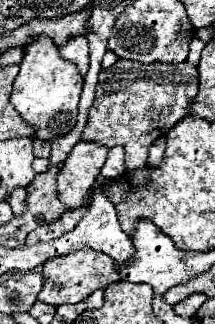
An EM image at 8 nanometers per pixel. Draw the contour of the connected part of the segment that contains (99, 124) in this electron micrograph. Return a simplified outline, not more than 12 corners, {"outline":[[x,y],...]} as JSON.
{"outline":[[195,65],[101,69],[83,141],[121,145],[125,169],[189,115]]}

